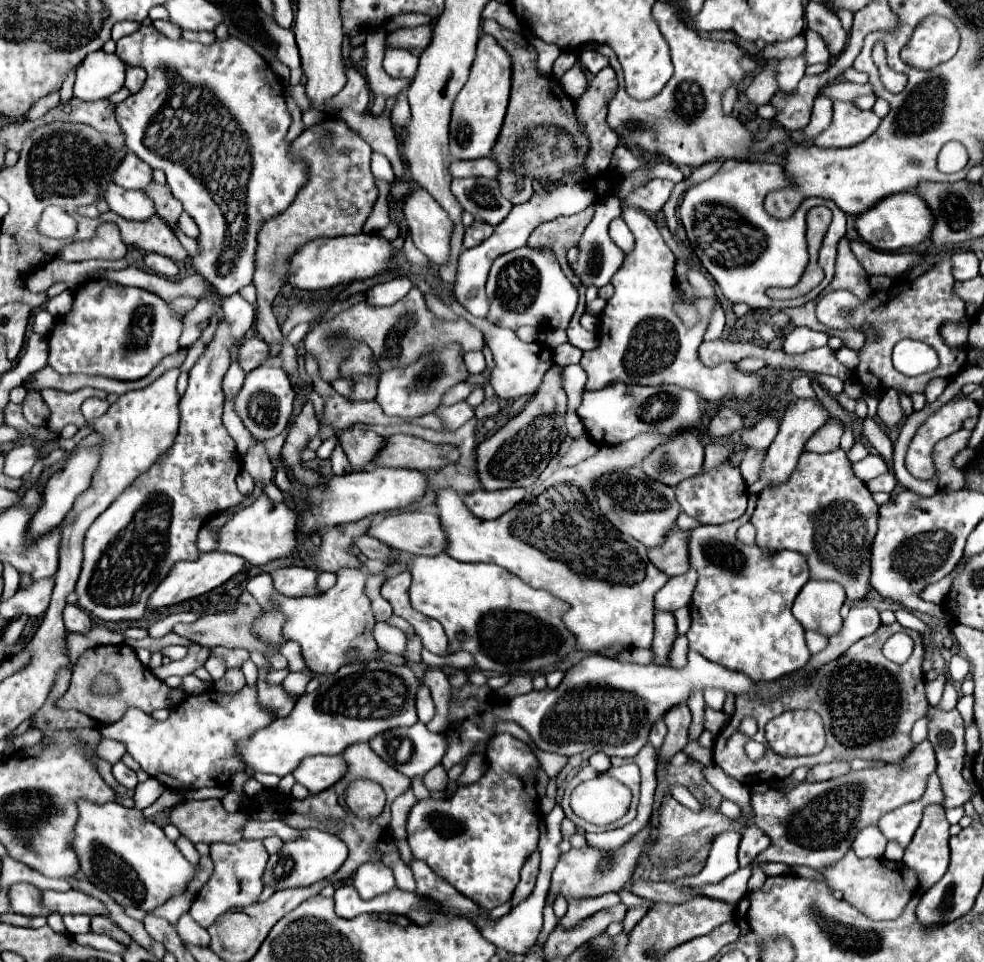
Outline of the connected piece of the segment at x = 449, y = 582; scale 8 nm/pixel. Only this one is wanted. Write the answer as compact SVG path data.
M447 554L437 556L415 556L409 566L411 572L411 586L409 598L411 606L421 612L429 614L445 628L449 638L449 654L459 650L469 652L475 658L475 666L479 670L499 672L499 674L535 674L543 672L569 652L573 652L573 634L565 630L561 622L561 614L569 608L561 600L553 598L545 590L533 590L525 582L521 582L515 574L505 572L497 564L465 564L449 558Z

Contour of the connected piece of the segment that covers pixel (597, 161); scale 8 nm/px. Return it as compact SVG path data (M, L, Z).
M603 68L589 84L589 88L585 90L585 94L575 100L575 116L577 116L577 124L583 130L583 134L587 134L589 138L589 152L585 156L585 172L587 176L597 176L603 174L609 168L609 158L617 146L617 134L609 130L607 122L605 122L605 106L607 102L615 96L617 92L617 78L613 68Z

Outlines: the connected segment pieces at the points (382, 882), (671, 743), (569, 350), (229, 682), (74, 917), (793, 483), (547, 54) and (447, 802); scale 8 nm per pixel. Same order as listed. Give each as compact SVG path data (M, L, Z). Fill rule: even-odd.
M365 862L353 874L353 886L357 888L363 900L371 900L379 894L385 894L395 888L393 872L381 862Z
M677 704L671 710L667 710L663 720L667 726L667 736L661 746L661 758L663 758L663 768L665 768L667 760L673 754L677 754L679 750L683 750L683 746L687 744L687 730L691 724L691 712L689 712L687 704Z
M565 342L565 344L561 344L553 350L553 360L561 366L577 364L581 360L581 356L583 356L583 352L579 348L575 348L573 344L569 344L569 342Z
M229 668L225 672L225 676L221 680L217 680L213 686L215 686L215 690L221 690L225 694L237 692L237 690L241 690L241 686L245 686L245 676L239 668Z
M65 914L63 916L63 922L65 922L65 928L69 930L69 934L85 934L89 932L89 916L83 916L83 914Z
M843 450L827 452L827 454L813 454L803 452L799 458L797 468L789 476L787 482L767 486L761 490L755 512L751 516L753 526L757 528L757 544L771 548L771 550L795 550L805 554L809 560L809 570L813 580L833 580L839 582L849 600L859 600L869 592L869 546L877 532L877 514L879 506L875 504L871 492L867 490L865 482L861 482L853 470L847 454Z
M527 32L527 38L531 40L531 44L535 46L535 50L539 54L539 58L537 58L537 70L541 74L551 74L551 66L557 60L557 56L561 54L561 50L555 44L545 44L533 32Z
M495 734L487 748L487 772L469 786L459 786L449 798L419 800L407 816L407 842L417 860L423 860L435 874L441 874L455 890L471 898L485 910L507 902L519 882L519 870L525 858L537 848L539 806L533 770L539 768L535 754L521 740L509 734Z

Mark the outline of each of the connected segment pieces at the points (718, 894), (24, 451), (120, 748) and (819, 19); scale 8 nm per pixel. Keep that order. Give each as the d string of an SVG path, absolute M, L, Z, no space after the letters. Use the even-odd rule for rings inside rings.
M749 864L745 868L739 868L737 872L733 872L731 876L727 876L717 884L701 884L701 886L693 886L691 890L699 896L719 898L719 900L737 904L747 894L747 880L751 878L751 874L753 874L753 866Z
M19 444L5 454L5 474L11 478L23 478L39 460L41 448L35 444Z
M103 738L97 746L97 756L115 764L121 760L121 756L125 754L125 744L121 744L119 740L111 740L111 738Z
M810 1L805 8L807 28L819 32L827 42L831 56L837 56L847 42L847 32L841 26L841 20L823 3Z

